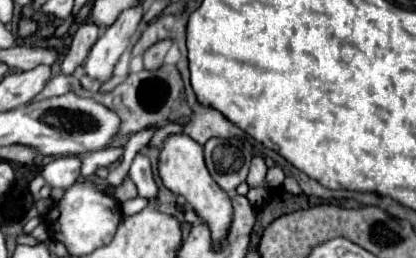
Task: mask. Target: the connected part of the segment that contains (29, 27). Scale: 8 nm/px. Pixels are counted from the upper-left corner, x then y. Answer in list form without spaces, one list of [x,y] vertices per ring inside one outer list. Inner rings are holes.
[[[21,17],[19,21],[19,37],[31,37],[39,29],[39,23],[33,17]]]

